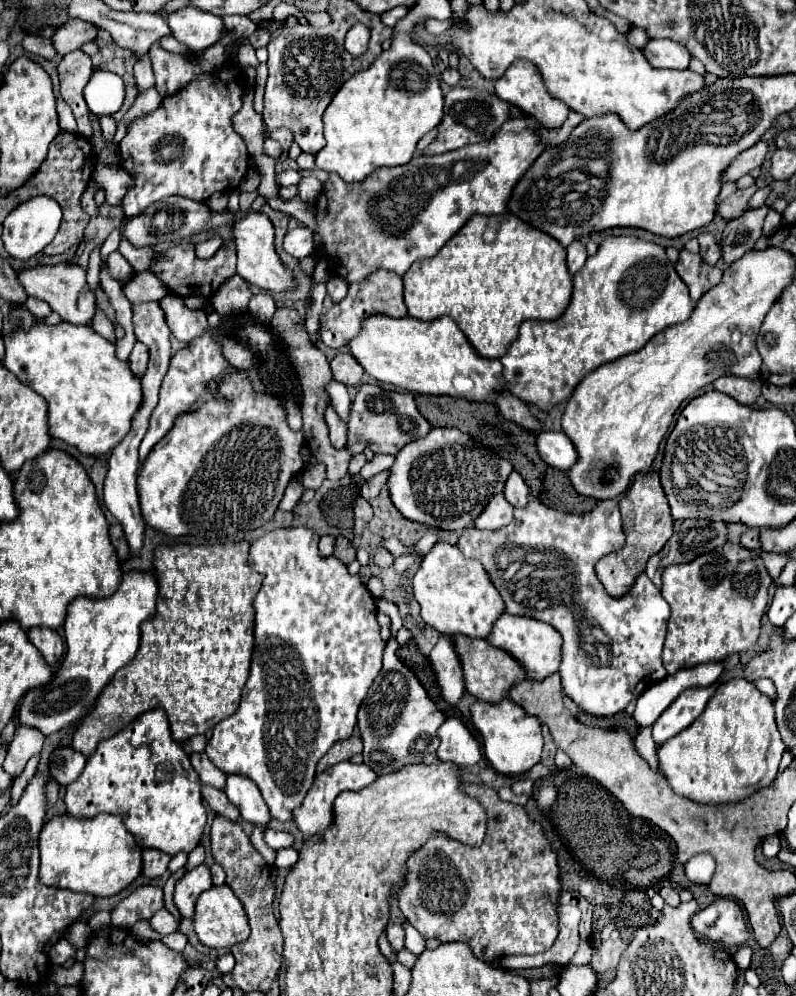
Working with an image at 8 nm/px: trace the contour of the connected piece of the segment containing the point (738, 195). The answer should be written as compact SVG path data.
M738 189L734 195L730 195L728 199L724 199L724 201L718 205L718 213L720 213L722 219L726 219L726 221L744 215L744 211L746 211L748 201L750 201L752 195L754 195L752 189Z

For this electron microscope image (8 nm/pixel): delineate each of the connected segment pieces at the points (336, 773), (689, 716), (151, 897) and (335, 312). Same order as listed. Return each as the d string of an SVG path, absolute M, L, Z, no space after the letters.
M344 761L344 763L338 763L334 767L328 767L326 771L322 771L320 775L316 775L316 783L314 787L308 791L304 803L294 811L294 821L298 825L298 829L304 833L304 835L316 835L324 829L328 829L332 825L332 807L334 807L334 799L346 791L346 789L360 789L360 787L366 787L370 783L374 783L376 779L376 773L366 767L364 763L362 765L356 765L352 761Z
M710 685L704 689L682 691L652 725L652 739L654 739L656 747L664 745L670 737L674 737L682 729L686 729L704 711L706 701L712 697L714 689L716 689L716 685Z
M144 885L112 909L112 923L118 927L132 927L138 919L150 919L160 909L164 909L162 887Z
M380 269L374 275L370 275L366 281L354 283L348 289L348 295L326 311L322 325L320 325L322 343L332 349L346 345L350 339L354 339L354 335L358 335L358 331L362 331L362 321L366 321L370 315L386 315L386 317L394 317L394 319L406 317L402 277Z

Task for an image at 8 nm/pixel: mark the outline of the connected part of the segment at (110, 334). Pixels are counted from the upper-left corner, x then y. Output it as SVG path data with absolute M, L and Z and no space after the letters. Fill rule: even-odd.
M96 307L96 313L94 313L94 319L92 319L90 325L92 325L102 337L114 341L114 325L110 323L110 319L106 317L106 313L104 313L100 307Z

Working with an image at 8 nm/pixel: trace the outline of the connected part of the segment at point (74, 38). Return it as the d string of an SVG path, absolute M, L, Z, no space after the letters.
M68 19L66 25L62 25L54 33L52 41L54 41L56 51L60 55L66 55L66 53L70 53L74 49L80 49L82 45L94 41L98 37L98 31L100 29L94 27L94 23L90 25L90 23L82 21L82 19Z

